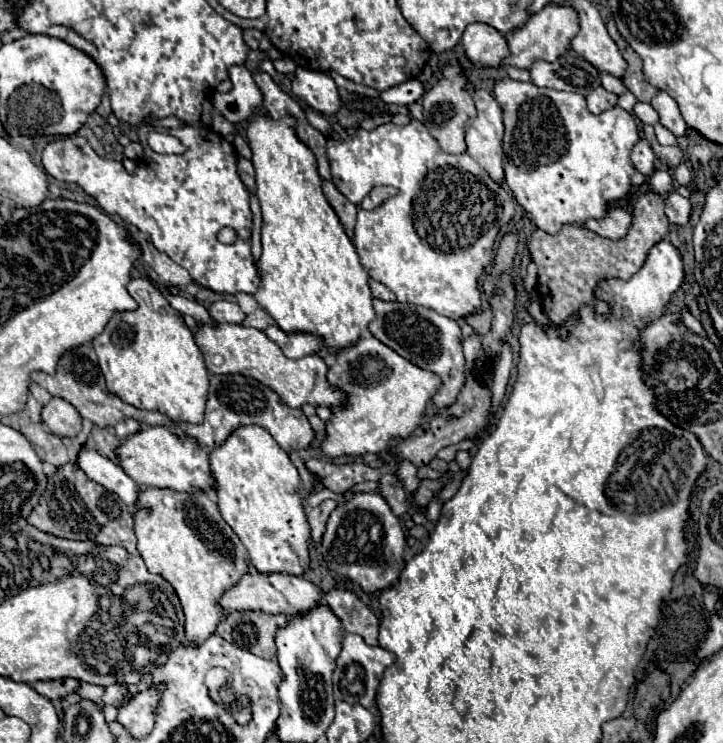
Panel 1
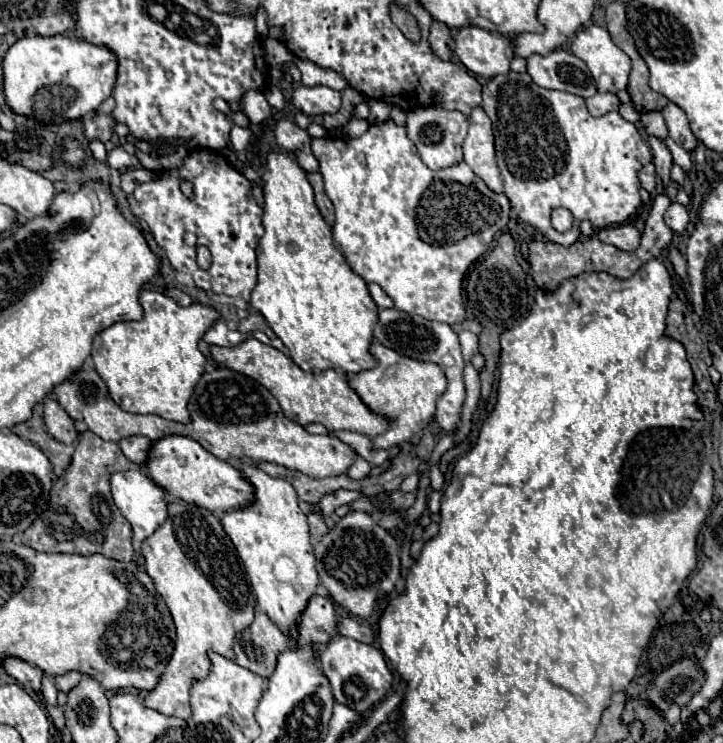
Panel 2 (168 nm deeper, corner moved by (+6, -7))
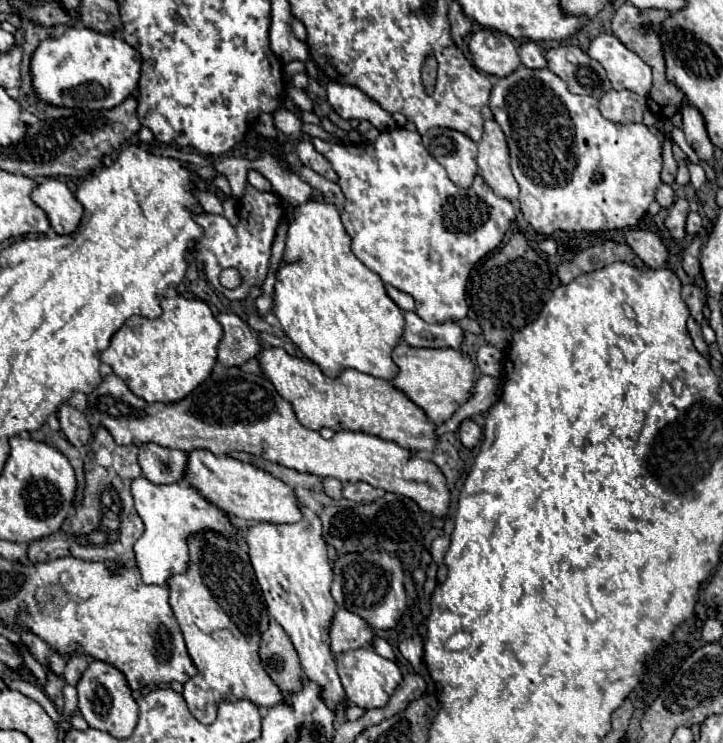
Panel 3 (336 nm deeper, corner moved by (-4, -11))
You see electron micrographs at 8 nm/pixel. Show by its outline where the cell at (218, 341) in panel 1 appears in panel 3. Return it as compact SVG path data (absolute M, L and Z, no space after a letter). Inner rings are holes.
M267 347L259 355L263 373L271 379L275 389L283 399L287 399L297 419L307 429L323 429L329 427L333 431L361 431L369 435L377 435L387 441L395 441L397 445L411 451L433 451L439 443L435 435L437 425L427 419L427 413L415 405L403 391L399 391L391 381L345 369L337 379L323 375L323 371L305 359L293 357L279 347Z

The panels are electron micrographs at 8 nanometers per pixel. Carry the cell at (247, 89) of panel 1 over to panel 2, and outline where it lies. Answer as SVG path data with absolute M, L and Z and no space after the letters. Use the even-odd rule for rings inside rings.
M245 91L245 95L241 95L239 111L251 123L261 123L261 121L265 121L269 117L271 107L267 107L267 99L263 97L261 91Z

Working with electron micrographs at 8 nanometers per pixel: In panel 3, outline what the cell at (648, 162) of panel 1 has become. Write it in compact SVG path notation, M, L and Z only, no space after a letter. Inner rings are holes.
M661 183L659 185L659 189L657 189L657 203L663 207L663 209L667 209L667 207L671 207L673 205L673 189L669 187L669 185L665 185L665 183Z

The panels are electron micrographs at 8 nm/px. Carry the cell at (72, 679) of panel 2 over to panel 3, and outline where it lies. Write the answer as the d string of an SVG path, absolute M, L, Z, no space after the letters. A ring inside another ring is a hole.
M71 655L69 661L67 661L67 667L65 667L65 671L63 671L65 681L67 681L69 685L77 685L77 681L81 679L81 675L83 675L83 671L87 669L89 663L91 663L91 661L87 659L87 655Z

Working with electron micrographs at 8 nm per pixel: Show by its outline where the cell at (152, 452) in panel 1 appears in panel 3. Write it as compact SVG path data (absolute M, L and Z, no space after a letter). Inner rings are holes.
M191 451L187 459L185 477L205 499L215 503L219 509L257 523L297 523L303 515L299 509L297 495L291 485L273 477L271 473L227 455L215 457L209 451Z

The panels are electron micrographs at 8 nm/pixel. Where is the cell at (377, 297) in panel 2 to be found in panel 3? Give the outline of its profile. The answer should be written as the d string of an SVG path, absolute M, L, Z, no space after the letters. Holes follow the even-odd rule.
M387 285L387 293L403 311L415 311L415 301L413 301L413 297L409 293L403 293L403 291L399 291L399 289L391 287L391 285Z

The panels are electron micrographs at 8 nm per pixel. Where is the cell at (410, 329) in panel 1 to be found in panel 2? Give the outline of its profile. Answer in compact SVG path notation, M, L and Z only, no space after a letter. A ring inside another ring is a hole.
M379 309L379 321L375 325L373 335L381 345L397 351L399 355L405 355L405 357L411 357L423 363L437 363L443 369L447 377L447 391L437 401L435 421L445 431L455 431L459 417L461 417L461 405L465 401L465 385L463 385L465 361L461 357L461 345L459 345L457 333L447 323L427 321L419 315L407 315L397 309Z

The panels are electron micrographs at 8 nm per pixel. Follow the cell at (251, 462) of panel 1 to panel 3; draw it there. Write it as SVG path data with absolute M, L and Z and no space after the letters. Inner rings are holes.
M299 505L303 511L303 521L297 525L273 525L259 523L253 525L245 541L249 545L251 565L257 575L257 583L261 585L269 615L285 629L289 635L305 677L319 685L321 699L337 711L345 707L347 695L343 691L341 679L337 675L337 661L329 647L329 627L335 615L335 601L331 597L331 581L333 571L327 561L327 545L321 537L321 521L319 517L305 505Z

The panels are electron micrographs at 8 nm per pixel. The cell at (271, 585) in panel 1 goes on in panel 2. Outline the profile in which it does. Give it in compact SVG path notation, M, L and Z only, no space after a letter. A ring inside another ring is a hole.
M313 595L297 619L297 639L299 643L329 643L337 635L337 617L333 603L325 597Z

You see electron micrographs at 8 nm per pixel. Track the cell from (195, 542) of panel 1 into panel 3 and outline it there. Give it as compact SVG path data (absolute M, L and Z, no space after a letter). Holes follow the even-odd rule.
M203 531L189 541L189 553L191 553L191 565L187 573L169 579L169 591L171 591L169 603L185 637L187 651L195 667L199 669L199 675L189 679L183 689L183 697L187 701L189 711L195 715L197 721L211 725L217 717L217 707L219 703L223 703L223 699L247 699L257 707L275 707L283 703L285 701L283 691L275 687L275 683L271 681L259 659L259 641L261 641L261 633L269 625L269 615L259 583L255 581L253 587L253 567L245 547L225 539L219 533Z

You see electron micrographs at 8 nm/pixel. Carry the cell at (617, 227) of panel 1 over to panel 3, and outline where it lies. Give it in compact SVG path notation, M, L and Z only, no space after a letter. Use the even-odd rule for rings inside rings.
M627 229L625 241L647 267L651 269L669 267L669 253L659 235L641 229Z

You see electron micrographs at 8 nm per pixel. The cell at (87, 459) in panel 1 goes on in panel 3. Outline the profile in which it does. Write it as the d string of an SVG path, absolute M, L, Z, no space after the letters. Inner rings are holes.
M139 477L131 485L131 493L135 499L135 509L145 525L143 535L135 543L135 553L137 553L137 567L143 575L143 583L147 585L167 585L169 577L187 571L189 567L187 541L191 539L191 535L197 535L201 531L215 531L235 543L243 539L237 527L231 523L229 515L211 501L207 501L189 483L155 485L145 477Z

